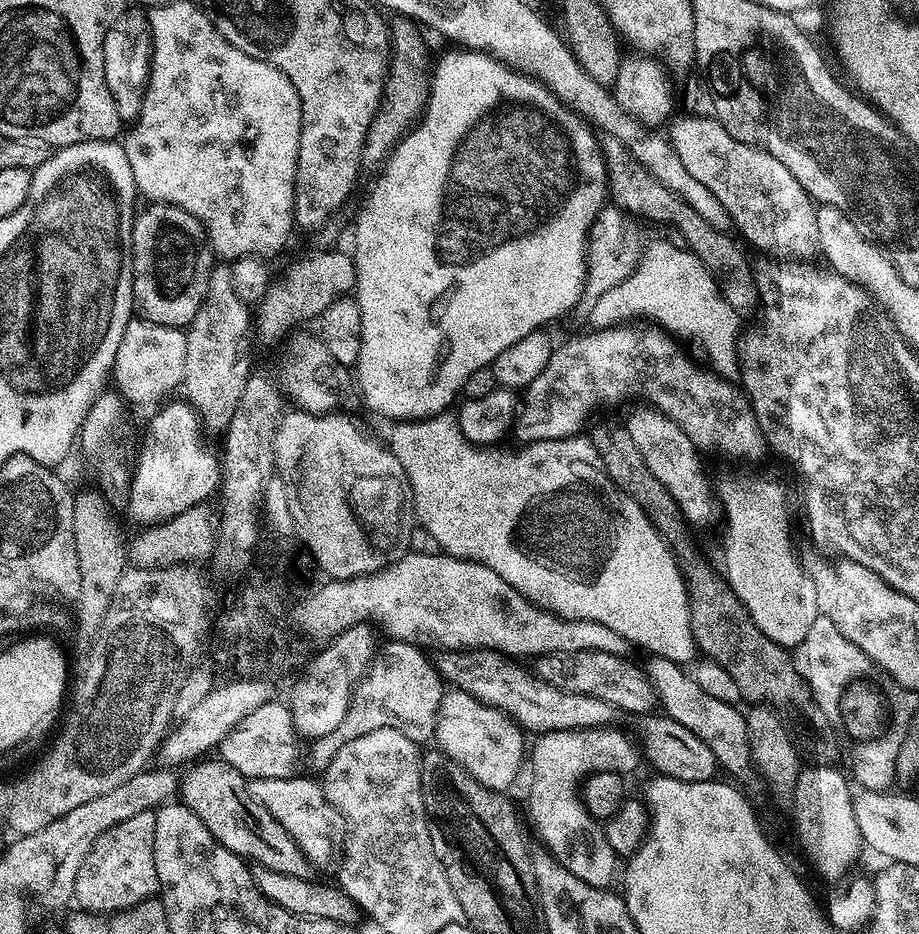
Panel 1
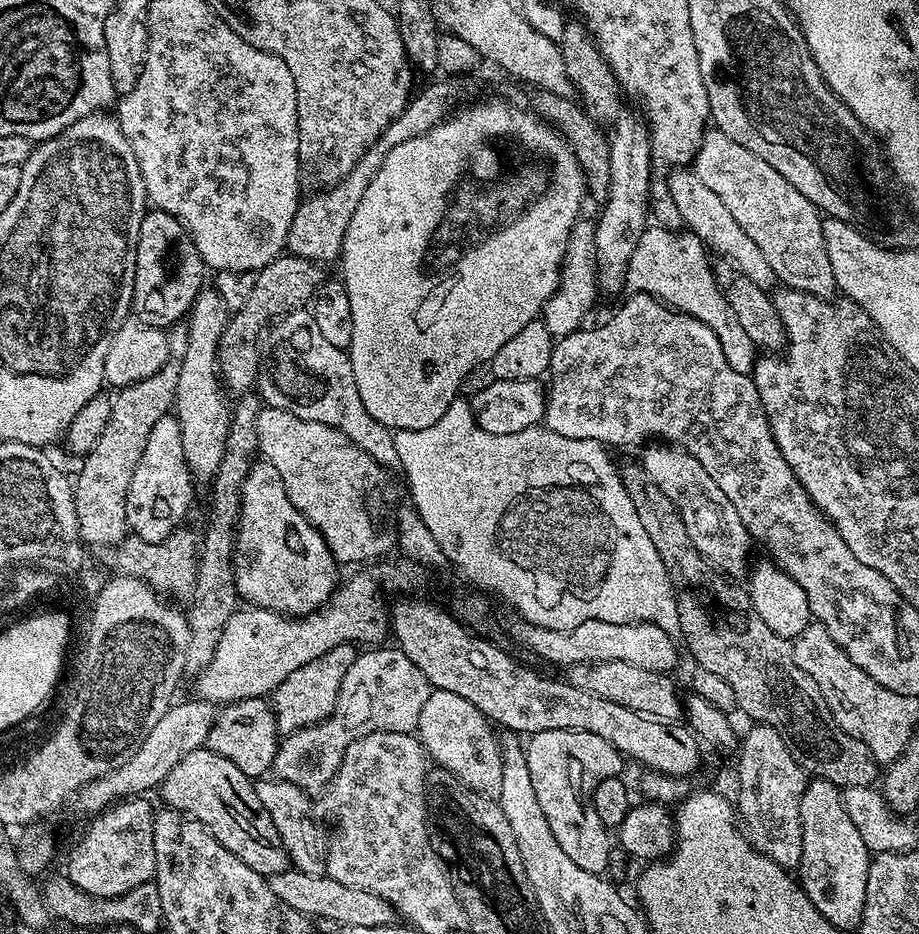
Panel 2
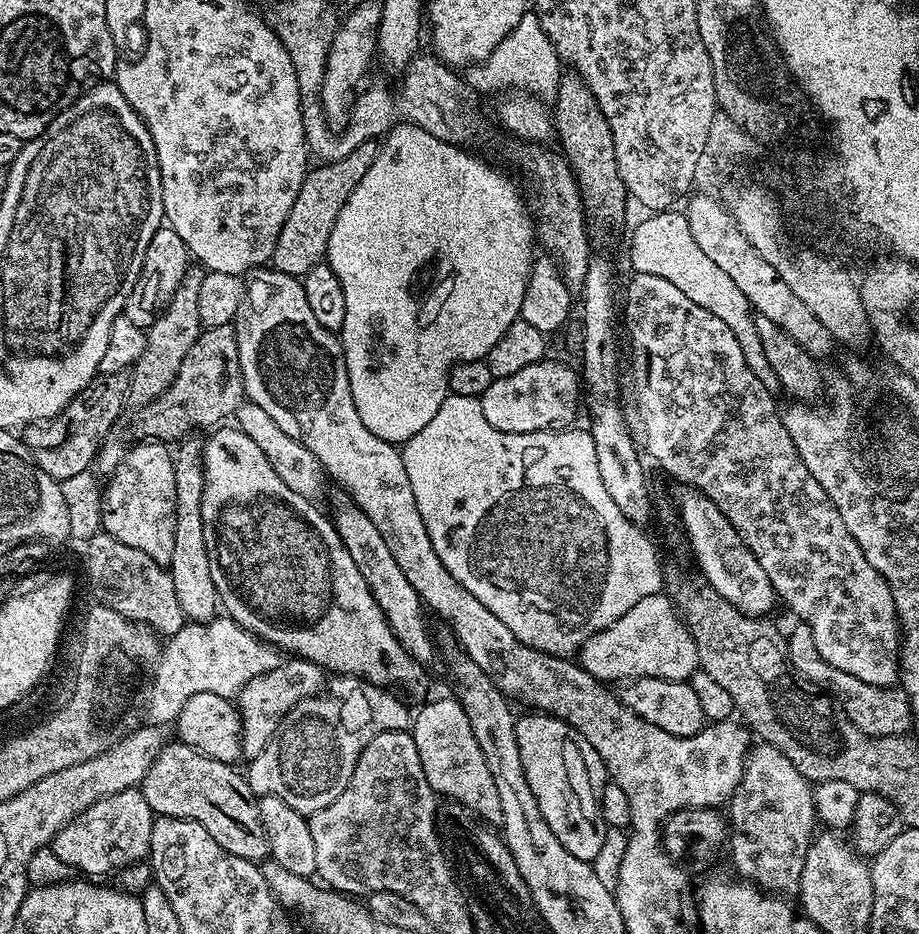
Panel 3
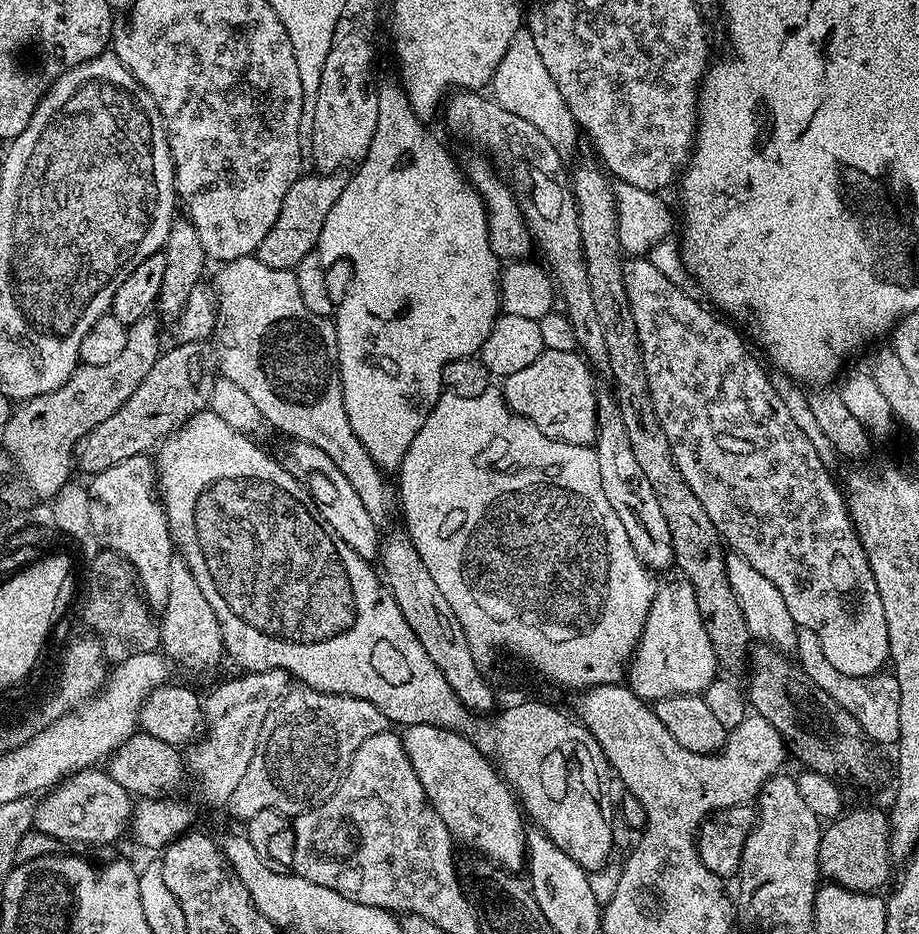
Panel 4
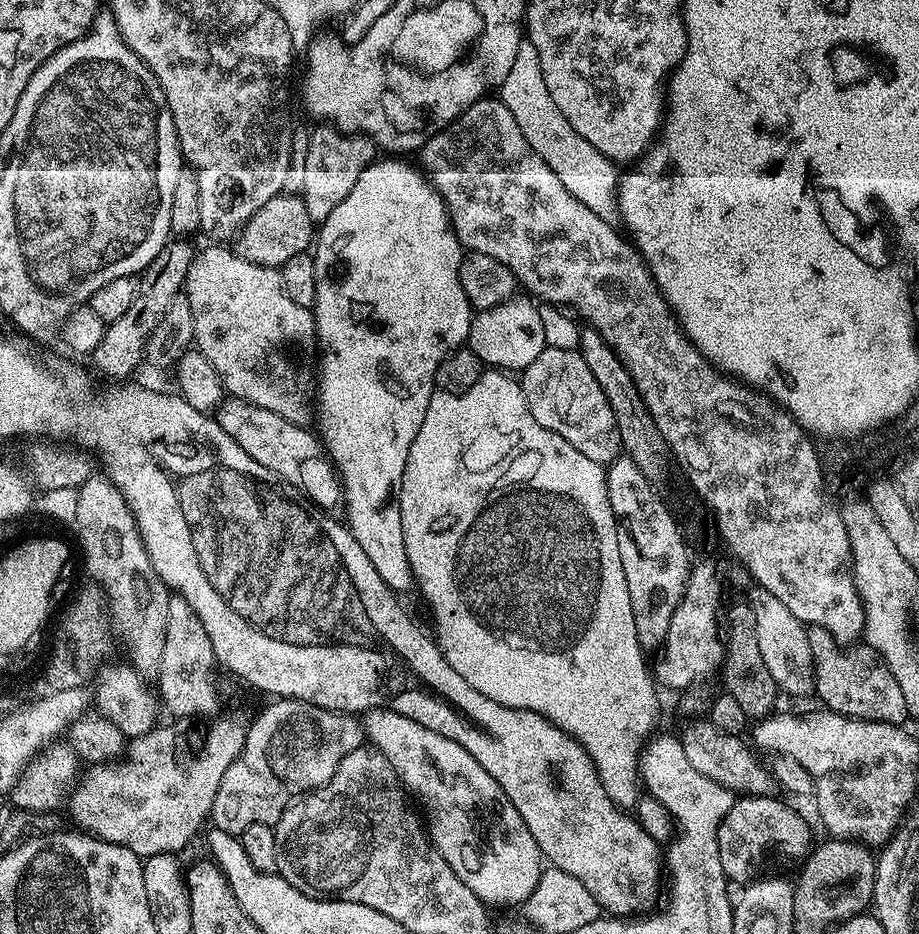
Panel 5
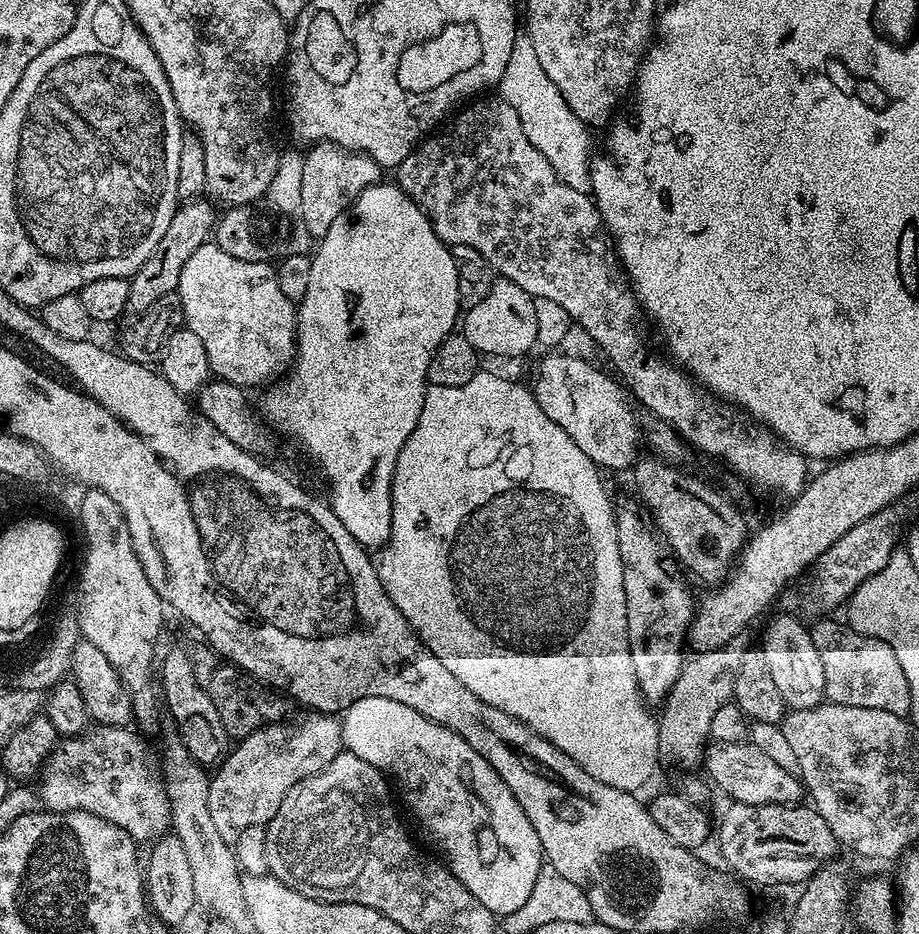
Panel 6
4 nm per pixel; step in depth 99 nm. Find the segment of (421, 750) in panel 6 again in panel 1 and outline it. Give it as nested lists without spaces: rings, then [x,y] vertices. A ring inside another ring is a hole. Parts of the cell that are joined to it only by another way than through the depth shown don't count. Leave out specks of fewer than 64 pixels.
[[[445,691],[436,719],[435,743],[440,743],[437,744],[439,751],[462,765],[475,780],[482,782],[482,786],[495,792],[509,791],[520,767],[526,764],[524,736],[525,729],[500,709],[476,700],[468,692]]]

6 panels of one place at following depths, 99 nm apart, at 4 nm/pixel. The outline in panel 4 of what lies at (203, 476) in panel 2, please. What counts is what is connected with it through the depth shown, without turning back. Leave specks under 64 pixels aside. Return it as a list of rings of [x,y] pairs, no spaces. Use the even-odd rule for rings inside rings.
[[[179,554],[173,555],[170,562],[170,598],[166,598],[166,606],[162,609],[160,639],[167,659],[172,662],[177,660],[184,668],[212,668],[226,656],[218,618],[214,618],[214,610],[210,610],[210,602],[206,602],[197,579],[194,578],[194,574],[190,574],[190,566]]]

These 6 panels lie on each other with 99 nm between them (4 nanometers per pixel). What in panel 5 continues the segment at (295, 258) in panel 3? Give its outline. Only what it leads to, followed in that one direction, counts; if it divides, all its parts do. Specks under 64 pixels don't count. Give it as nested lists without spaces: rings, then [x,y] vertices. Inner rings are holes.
[[[283,192],[270,198],[266,205],[255,212],[234,242],[234,250],[246,262],[263,268],[279,269],[289,258],[307,251],[316,236],[316,222],[301,195]]]

